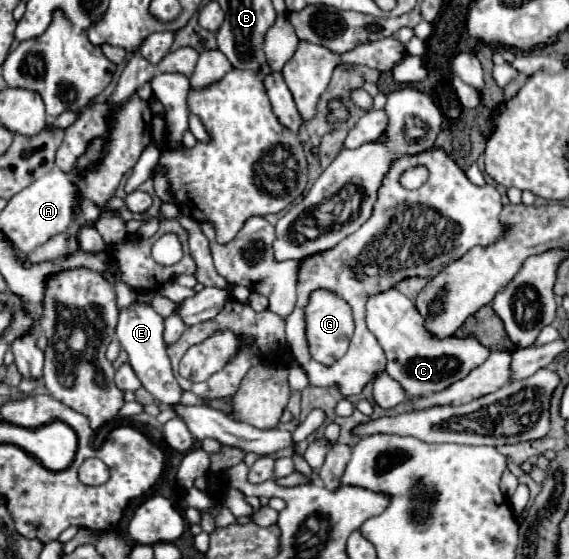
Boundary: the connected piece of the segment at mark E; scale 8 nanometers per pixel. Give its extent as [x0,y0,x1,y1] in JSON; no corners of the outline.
[117,302,181,406]

